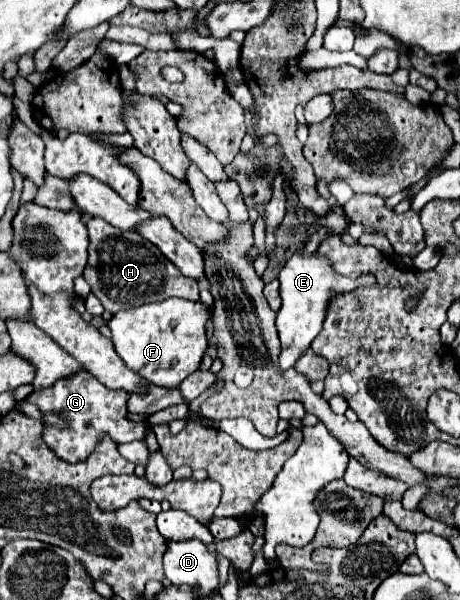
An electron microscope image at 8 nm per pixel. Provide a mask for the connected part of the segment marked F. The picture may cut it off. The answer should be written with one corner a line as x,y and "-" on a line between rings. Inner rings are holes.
172,297
160,303
142,305
138,309
118,311
108,321
108,327
112,331
116,353
132,371
156,385
178,387
200,367
202,355
208,349
208,319
212,319
212,309
202,301
192,303
188,299

